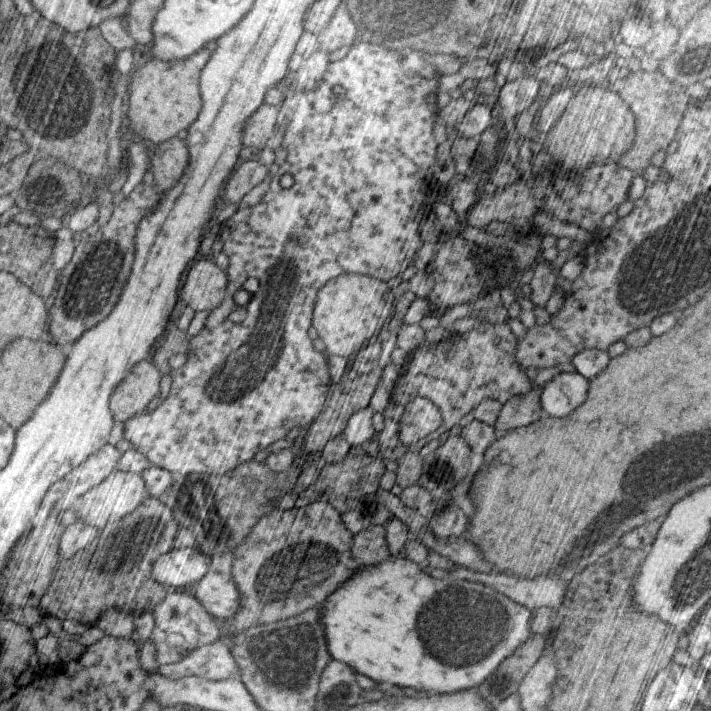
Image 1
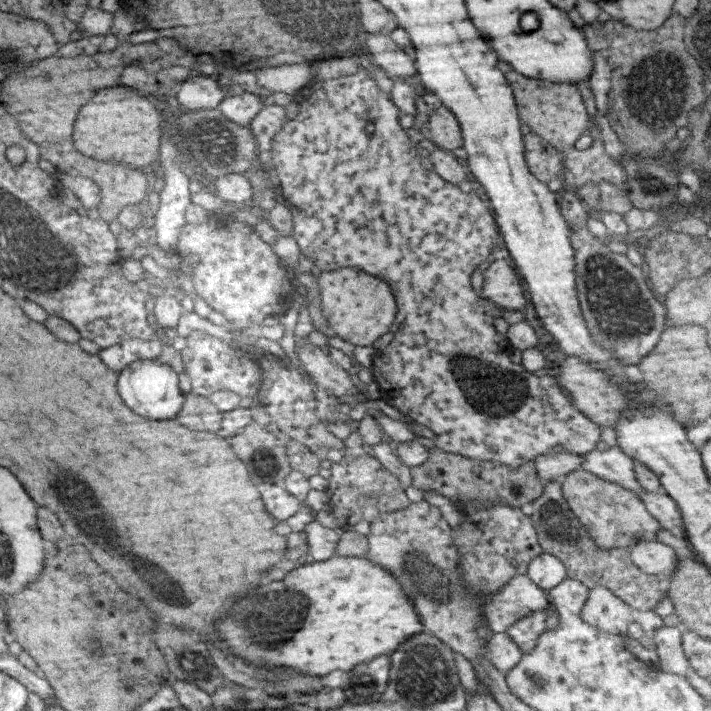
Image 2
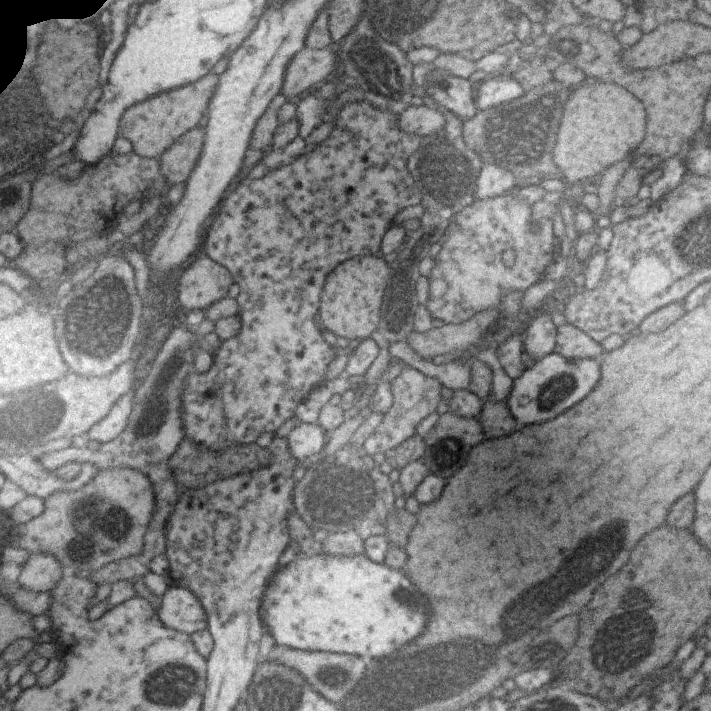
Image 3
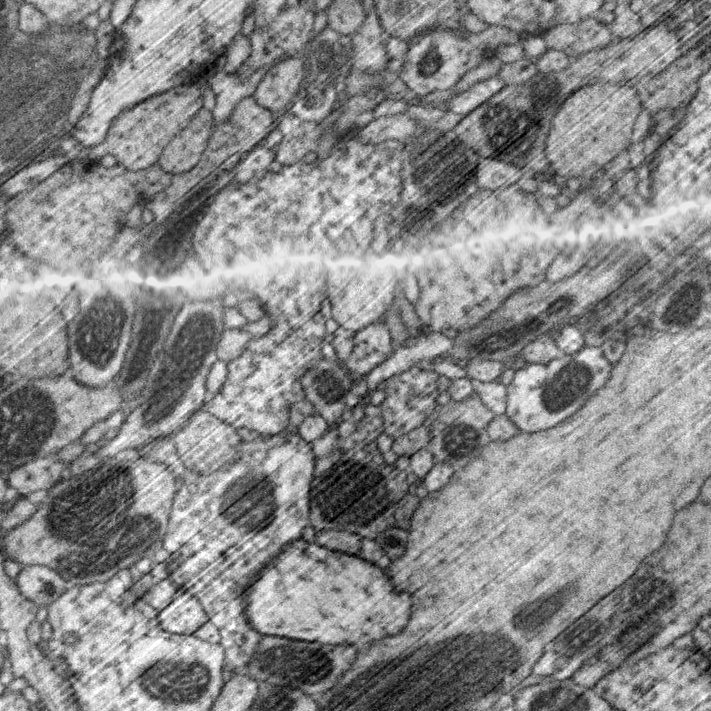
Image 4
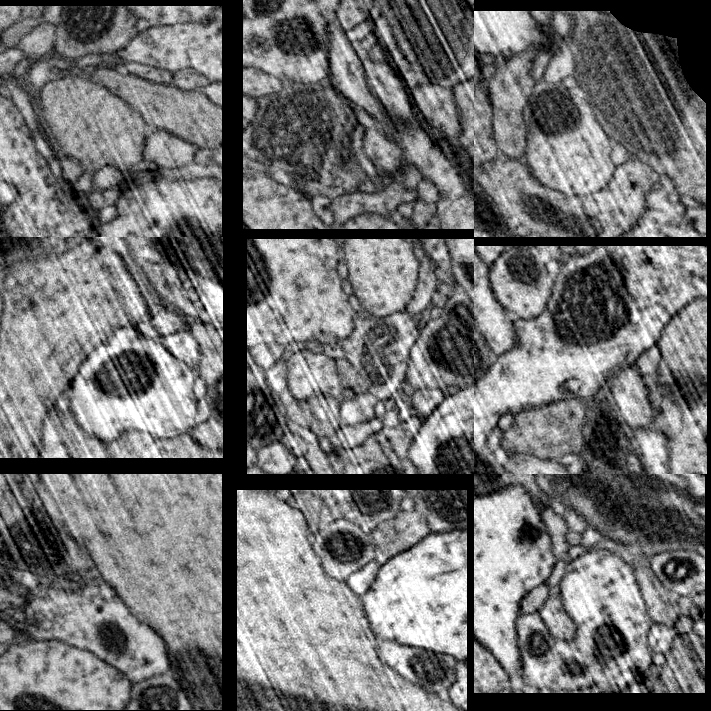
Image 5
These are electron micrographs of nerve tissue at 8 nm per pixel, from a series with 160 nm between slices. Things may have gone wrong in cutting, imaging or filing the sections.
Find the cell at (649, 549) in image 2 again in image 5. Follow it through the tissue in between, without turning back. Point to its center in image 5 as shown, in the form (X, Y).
(683, 573)

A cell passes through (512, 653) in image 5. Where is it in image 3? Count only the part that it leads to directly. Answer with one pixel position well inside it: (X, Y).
(320, 603)

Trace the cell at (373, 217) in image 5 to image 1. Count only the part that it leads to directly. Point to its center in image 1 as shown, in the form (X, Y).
(349, 313)

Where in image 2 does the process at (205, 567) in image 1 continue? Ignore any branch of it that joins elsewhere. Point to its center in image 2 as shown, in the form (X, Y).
(544, 571)

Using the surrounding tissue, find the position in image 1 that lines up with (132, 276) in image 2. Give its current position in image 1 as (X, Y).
(578, 276)

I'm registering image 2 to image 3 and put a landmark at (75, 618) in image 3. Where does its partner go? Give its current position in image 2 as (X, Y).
(635, 618)

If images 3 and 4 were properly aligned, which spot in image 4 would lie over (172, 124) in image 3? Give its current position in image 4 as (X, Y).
(164, 125)

